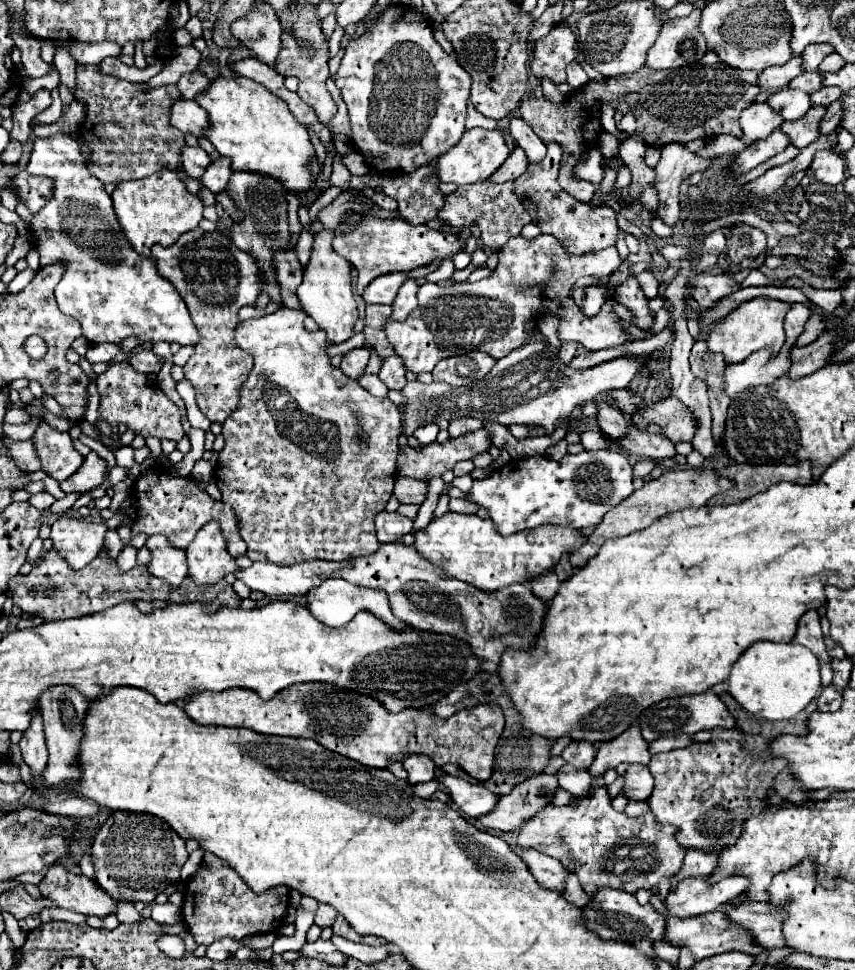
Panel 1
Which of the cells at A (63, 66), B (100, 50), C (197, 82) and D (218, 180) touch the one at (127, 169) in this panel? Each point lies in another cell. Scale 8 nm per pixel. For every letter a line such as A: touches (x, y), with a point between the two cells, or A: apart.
A: touches (76, 77)
B: touches (87, 64)
C: touches (179, 90)
D: apart

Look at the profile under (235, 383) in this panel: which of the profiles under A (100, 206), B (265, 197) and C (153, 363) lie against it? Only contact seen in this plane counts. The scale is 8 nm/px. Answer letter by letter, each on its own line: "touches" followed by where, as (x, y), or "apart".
A: touches (180, 297)
B: touches (253, 256)
C: apart

